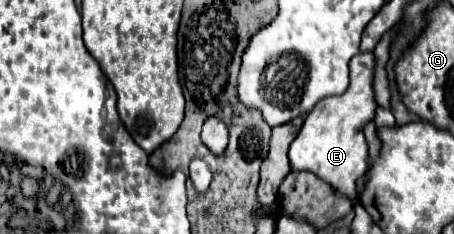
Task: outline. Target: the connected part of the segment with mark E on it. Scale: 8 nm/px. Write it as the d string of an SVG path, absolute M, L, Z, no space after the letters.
M373 52L357 54L351 64L351 84L347 92L339 96L327 96L315 104L315 108L307 114L299 136L293 140L289 148L291 170L309 170L319 178L329 182L337 192L345 194L355 202L355 182L367 172L367 142L363 136L363 128L367 122L375 118L377 102L373 92L373 76L375 76L375 56Z

